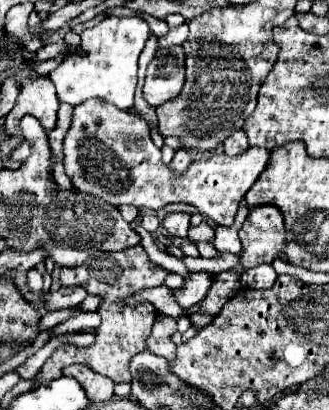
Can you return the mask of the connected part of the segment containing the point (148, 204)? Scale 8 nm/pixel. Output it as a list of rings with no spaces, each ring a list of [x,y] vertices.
[[[87,99],[73,109],[71,127],[63,139],[63,153],[65,153],[63,157],[65,171],[73,187],[79,187],[79,191],[91,191],[91,195],[99,195],[101,199],[115,207],[135,205],[137,209],[161,209],[169,203],[187,203],[197,207],[199,213],[207,215],[211,221],[227,227],[233,225],[239,201],[245,197],[249,187],[253,187],[253,183],[259,179],[259,175],[265,171],[269,163],[269,151],[261,147],[249,147],[243,155],[237,155],[237,159],[213,151],[209,159],[199,159],[191,163],[181,177],[175,177],[173,171],[161,163],[161,149],[157,149],[155,143],[151,141],[149,125],[139,115],[119,111],[115,105],[101,99]]]

